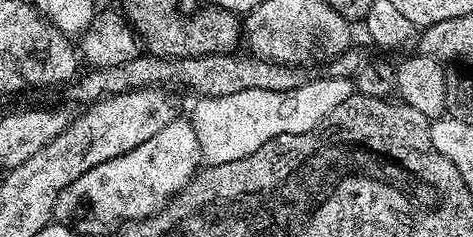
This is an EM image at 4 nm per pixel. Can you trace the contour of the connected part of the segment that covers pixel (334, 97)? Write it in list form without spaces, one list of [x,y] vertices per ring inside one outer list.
[[[320,75],[320,78],[315,81],[315,79],[309,79],[304,85],[298,87],[294,90],[284,90],[284,91],[270,91],[270,90],[244,90],[237,94],[232,95],[222,95],[221,97],[203,97],[201,96],[196,102],[196,114],[190,117],[190,124],[193,129],[196,130],[196,138],[200,144],[200,156],[203,158],[207,164],[210,165],[221,165],[222,163],[230,163],[234,159],[240,159],[240,153],[244,153],[244,149],[252,149],[252,145],[259,145],[262,147],[268,141],[272,140],[273,137],[282,135],[294,135],[295,133],[305,133],[310,131],[314,127],[320,125],[322,119],[326,119],[326,115],[330,115],[330,111],[334,111],[334,107],[338,107],[338,103],[346,103],[346,99],[350,99],[354,92],[354,81],[353,78],[332,78],[327,75]]]

